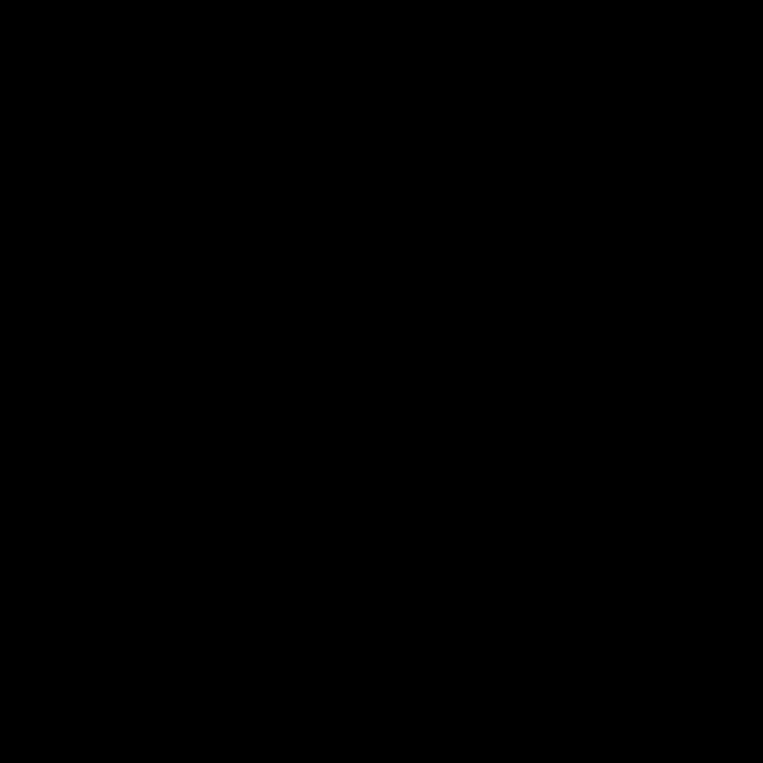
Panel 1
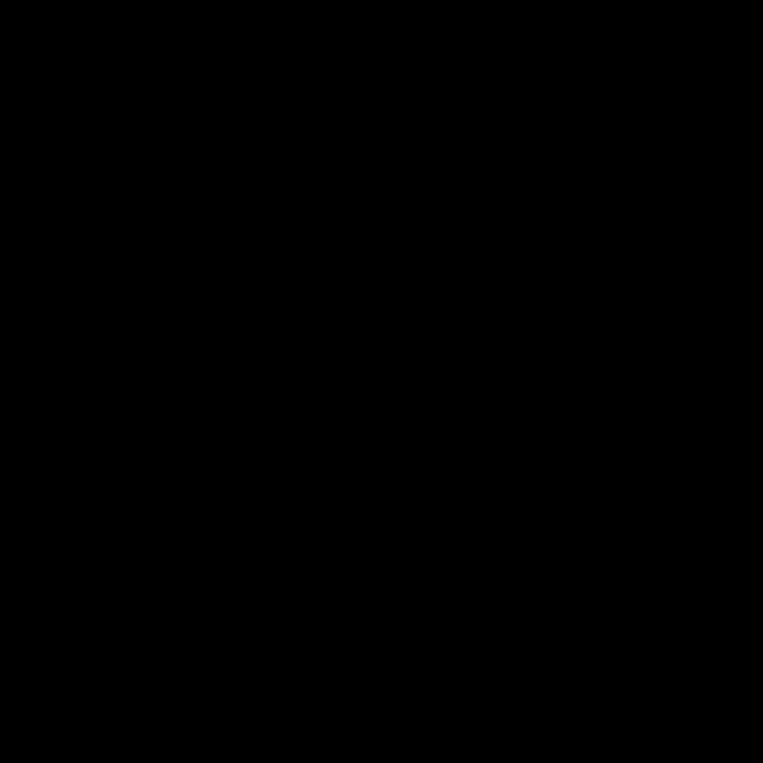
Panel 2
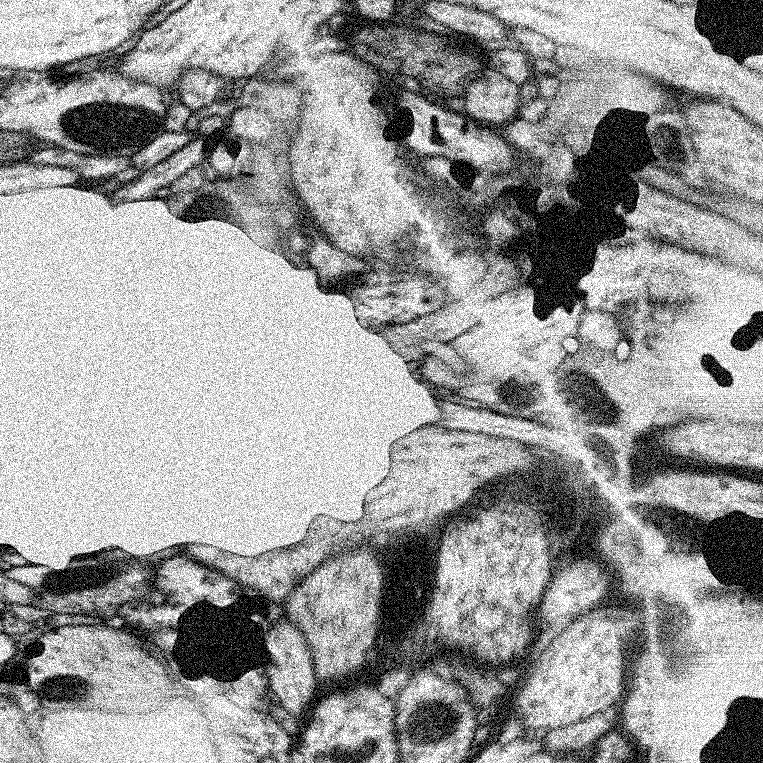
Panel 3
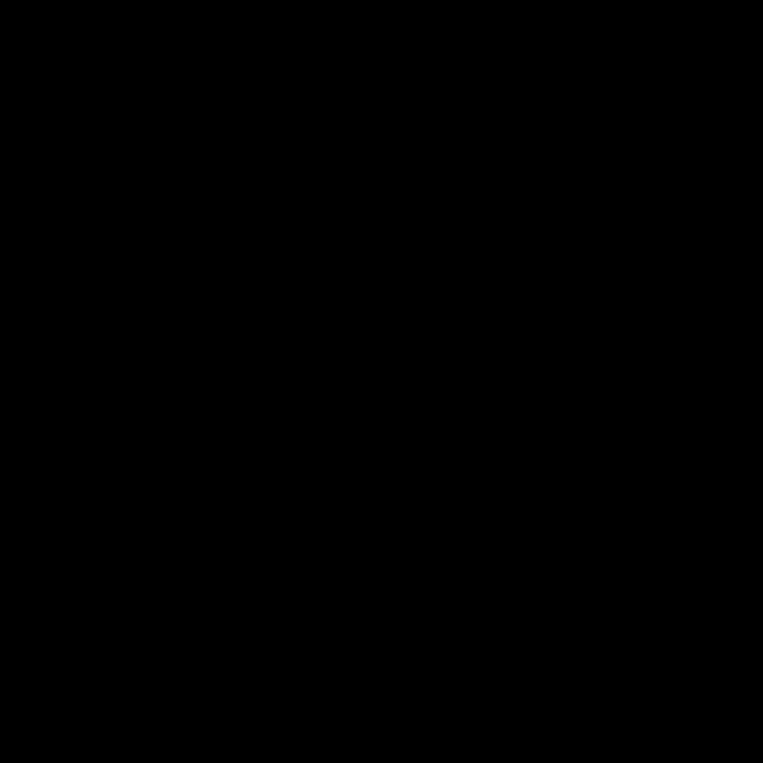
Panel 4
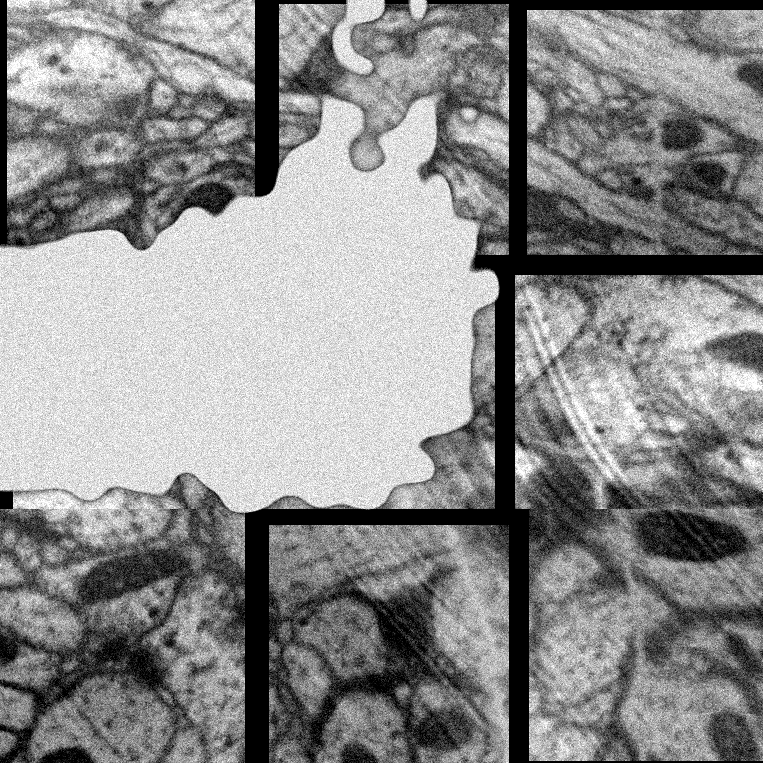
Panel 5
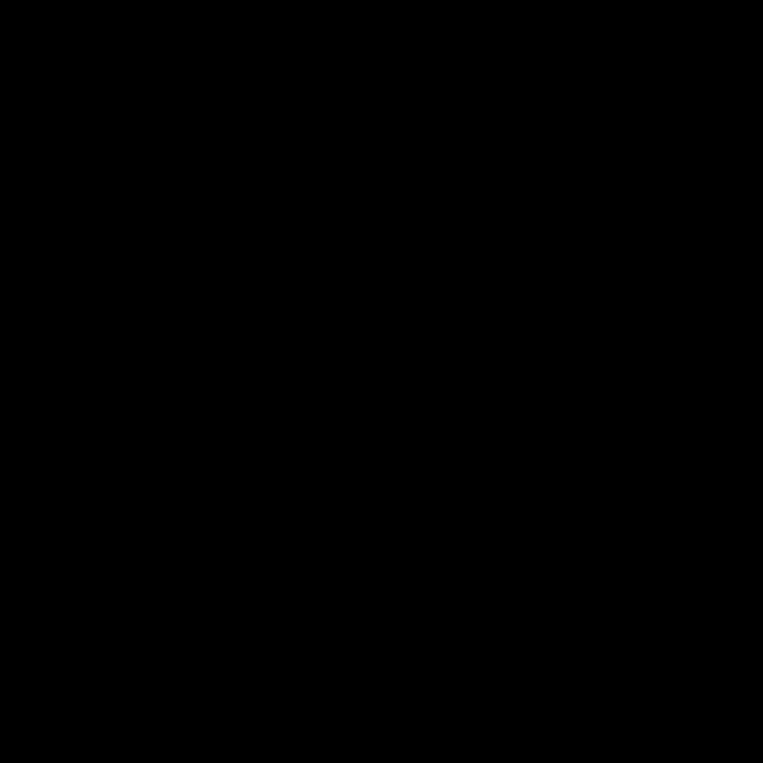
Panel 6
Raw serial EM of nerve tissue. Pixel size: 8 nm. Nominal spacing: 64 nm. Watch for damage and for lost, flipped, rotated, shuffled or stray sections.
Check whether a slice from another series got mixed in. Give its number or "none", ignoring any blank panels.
none

